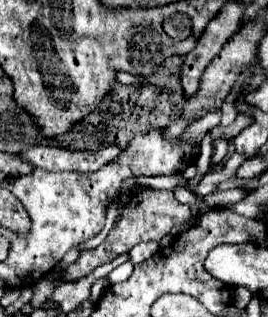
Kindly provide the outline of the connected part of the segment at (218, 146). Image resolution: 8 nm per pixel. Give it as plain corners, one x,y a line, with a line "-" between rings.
215,140
213,142
213,164
223,162
227,156
227,140

